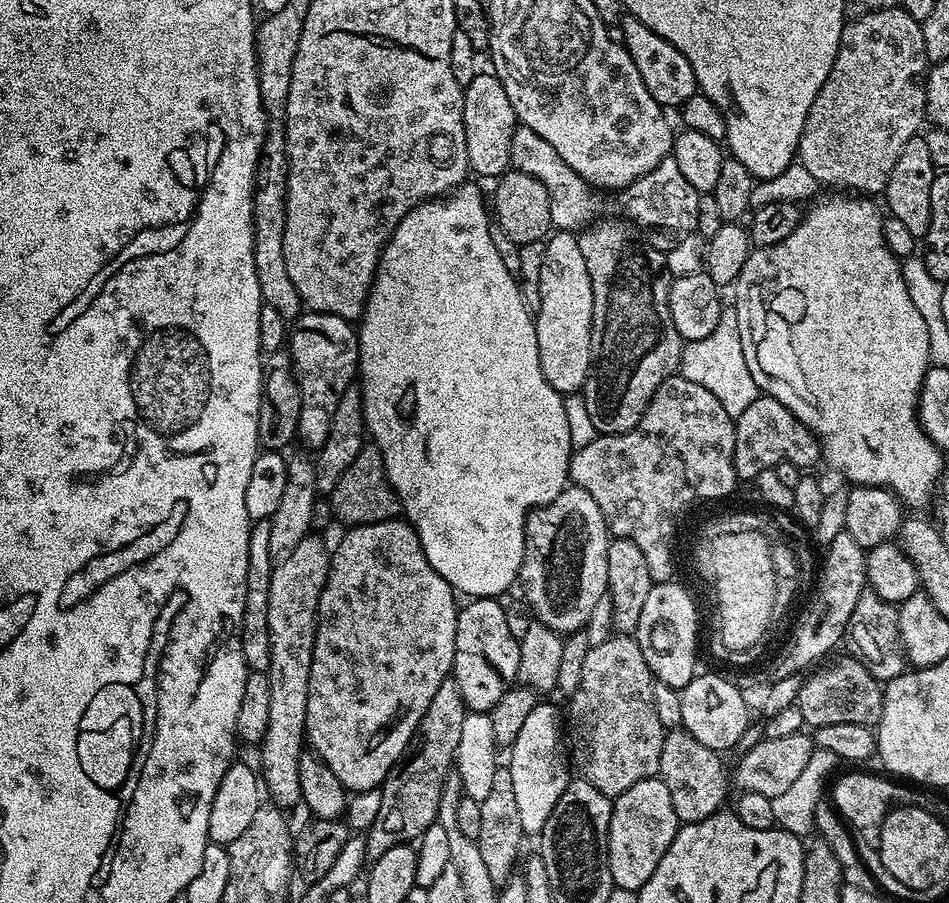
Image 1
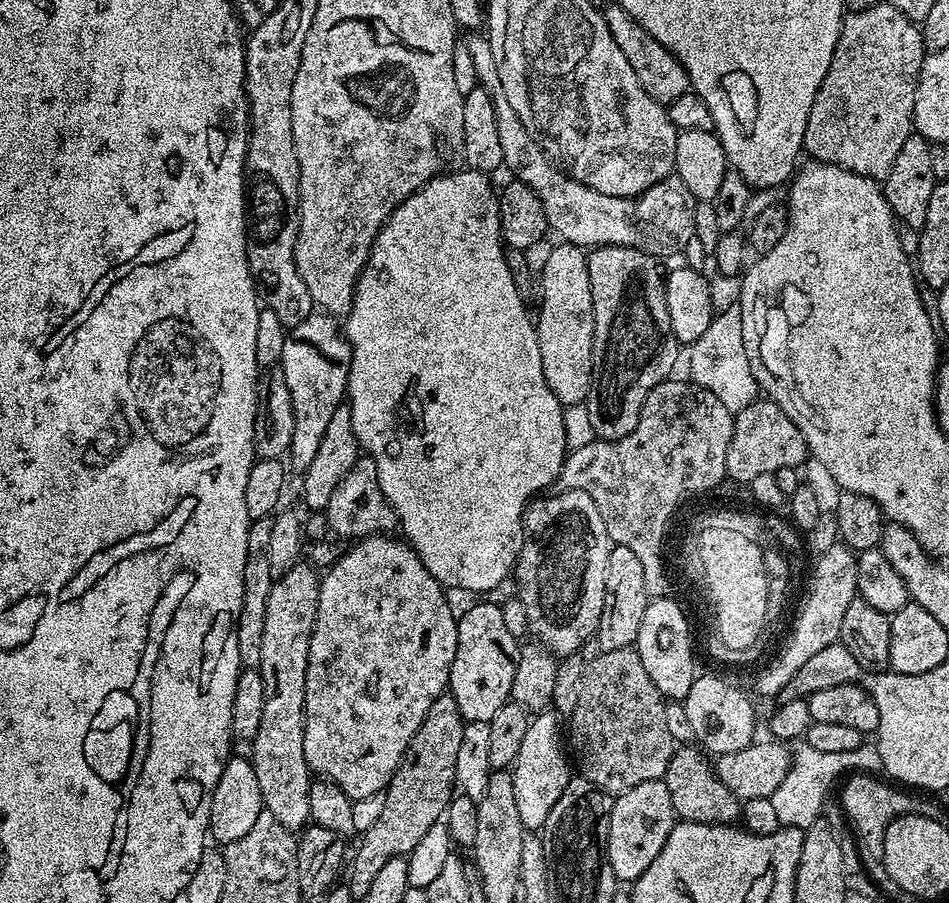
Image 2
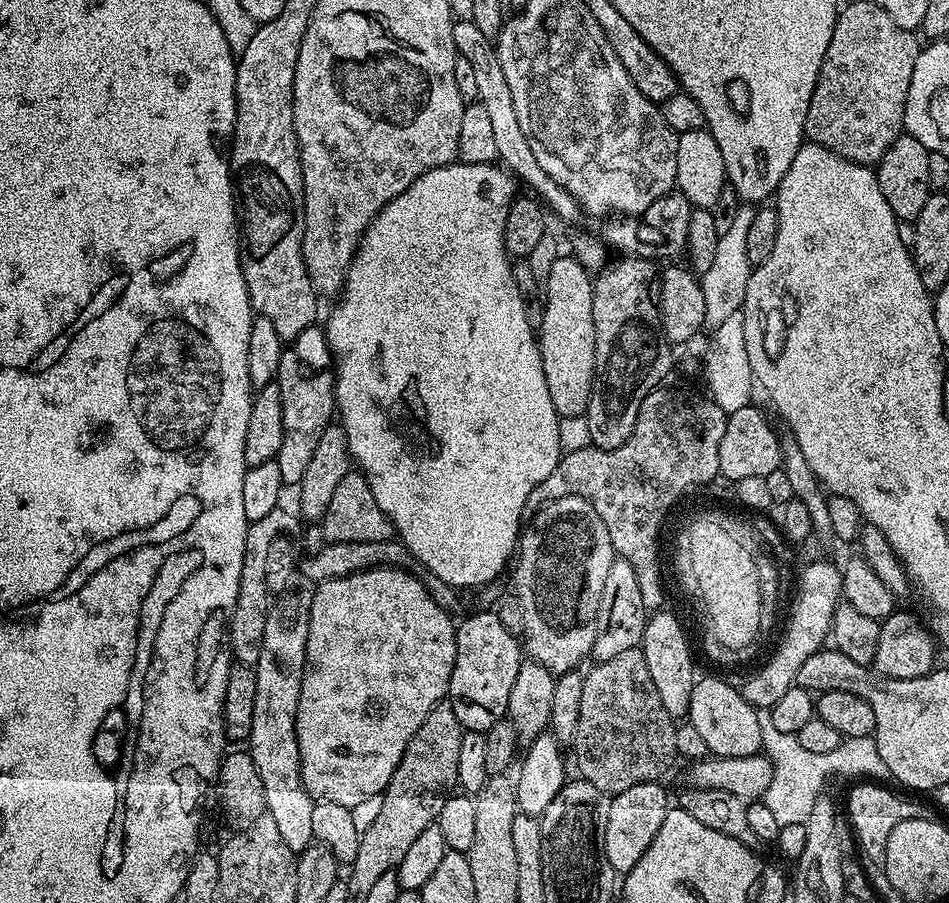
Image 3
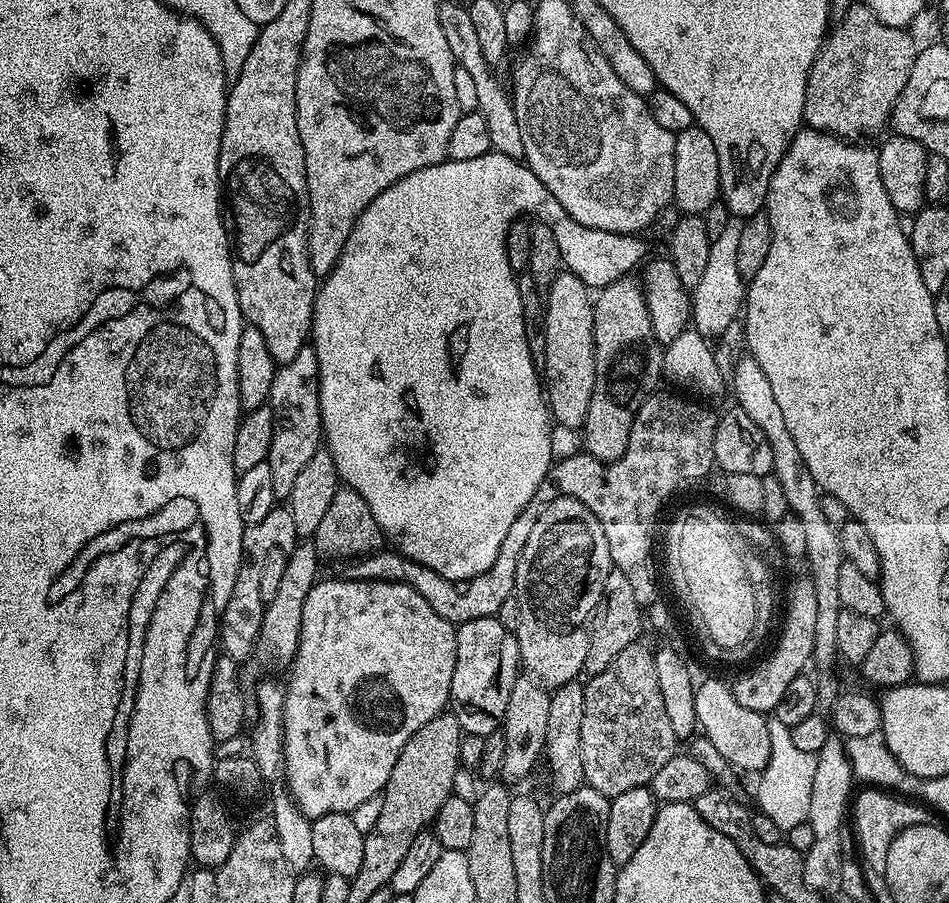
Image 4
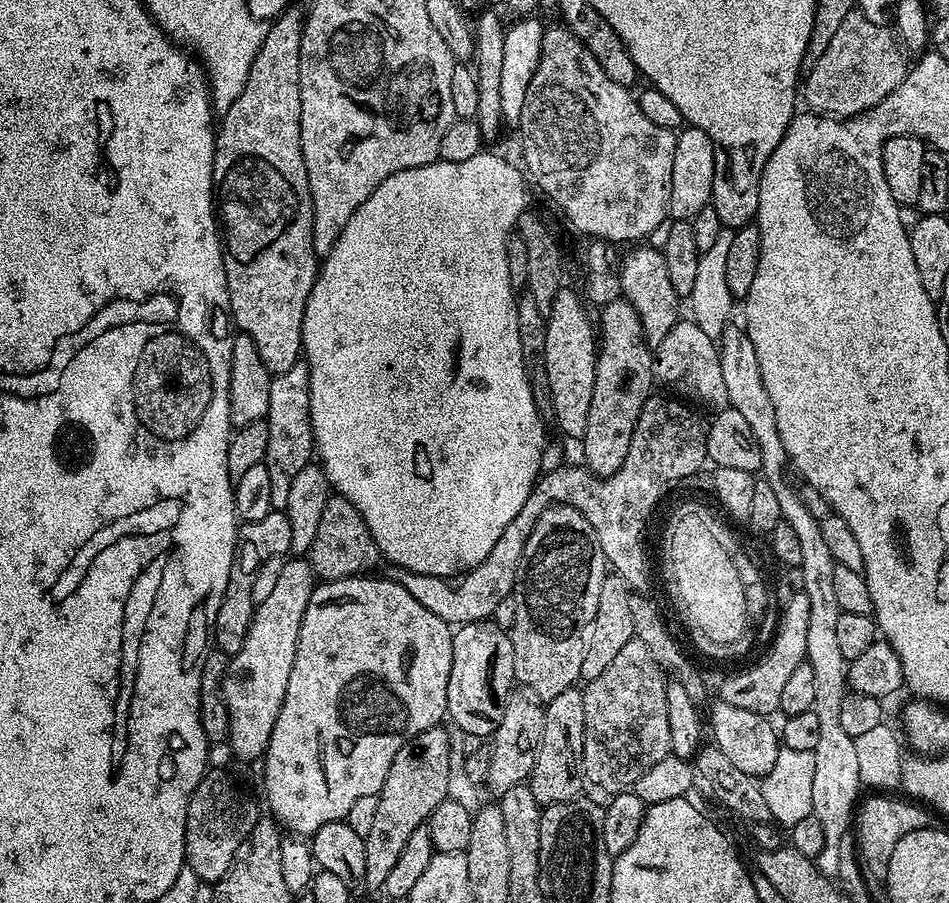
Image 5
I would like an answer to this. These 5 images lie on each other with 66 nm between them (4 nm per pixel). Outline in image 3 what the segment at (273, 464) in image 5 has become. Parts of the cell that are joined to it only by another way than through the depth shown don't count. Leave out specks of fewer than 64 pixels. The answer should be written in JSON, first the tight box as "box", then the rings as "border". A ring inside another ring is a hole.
{"box":[274,326,336,486],"border":[[[320,326],[302,330],[302,334],[295,336],[290,341],[290,346],[285,347],[282,358],[278,362],[274,382],[278,386],[282,402],[282,446],[279,447],[275,459],[278,462],[278,471],[282,474],[282,482],[286,486],[299,485],[302,474],[306,474],[306,466],[314,454],[314,449],[318,447],[318,441],[322,439],[322,430],[326,430],[326,426],[333,423],[336,412],[336,378],[329,371],[333,364],[327,331]]]}

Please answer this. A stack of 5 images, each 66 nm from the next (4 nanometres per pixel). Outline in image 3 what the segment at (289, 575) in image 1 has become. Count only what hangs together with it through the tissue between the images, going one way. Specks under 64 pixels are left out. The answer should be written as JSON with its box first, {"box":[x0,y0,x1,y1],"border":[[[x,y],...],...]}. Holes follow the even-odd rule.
{"box":[246,600,314,853],"border":[[[284,600],[281,604],[273,603],[268,610],[266,618],[266,630],[262,638],[262,654],[258,654],[258,662],[254,665],[256,669],[256,689],[254,690],[254,723],[250,725],[250,734],[246,741],[246,751],[252,756],[254,765],[258,768],[258,775],[262,778],[263,793],[265,795],[265,811],[274,818],[278,830],[282,833],[282,842],[290,846],[294,853],[305,852],[314,843],[314,798],[306,790],[302,782],[302,770],[300,769],[300,755],[298,754],[298,734],[296,733],[296,714],[298,712],[298,698],[302,692],[302,674],[304,673],[304,658],[306,656],[306,638],[308,637],[308,605],[296,600]]]}

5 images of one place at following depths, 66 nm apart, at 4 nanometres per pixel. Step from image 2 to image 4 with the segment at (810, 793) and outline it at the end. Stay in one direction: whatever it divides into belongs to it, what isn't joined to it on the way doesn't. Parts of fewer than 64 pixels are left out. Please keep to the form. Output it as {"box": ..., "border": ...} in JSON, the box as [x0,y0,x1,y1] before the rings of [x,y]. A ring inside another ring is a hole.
{"box":[756,716,816,832],"border":[[[775,716],[766,718],[770,734],[770,761],[760,773],[756,798],[759,811],[773,819],[785,832],[794,826],[807,823],[810,810],[810,793],[814,784],[814,766],[816,758],[803,753],[793,742],[791,729],[783,726]]]}

